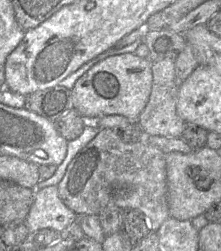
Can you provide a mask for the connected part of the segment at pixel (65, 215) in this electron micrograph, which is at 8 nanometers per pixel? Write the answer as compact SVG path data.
M52 185L35 191L33 204L24 221L29 233L36 233L41 229L61 232L78 218L63 203L58 187Z

